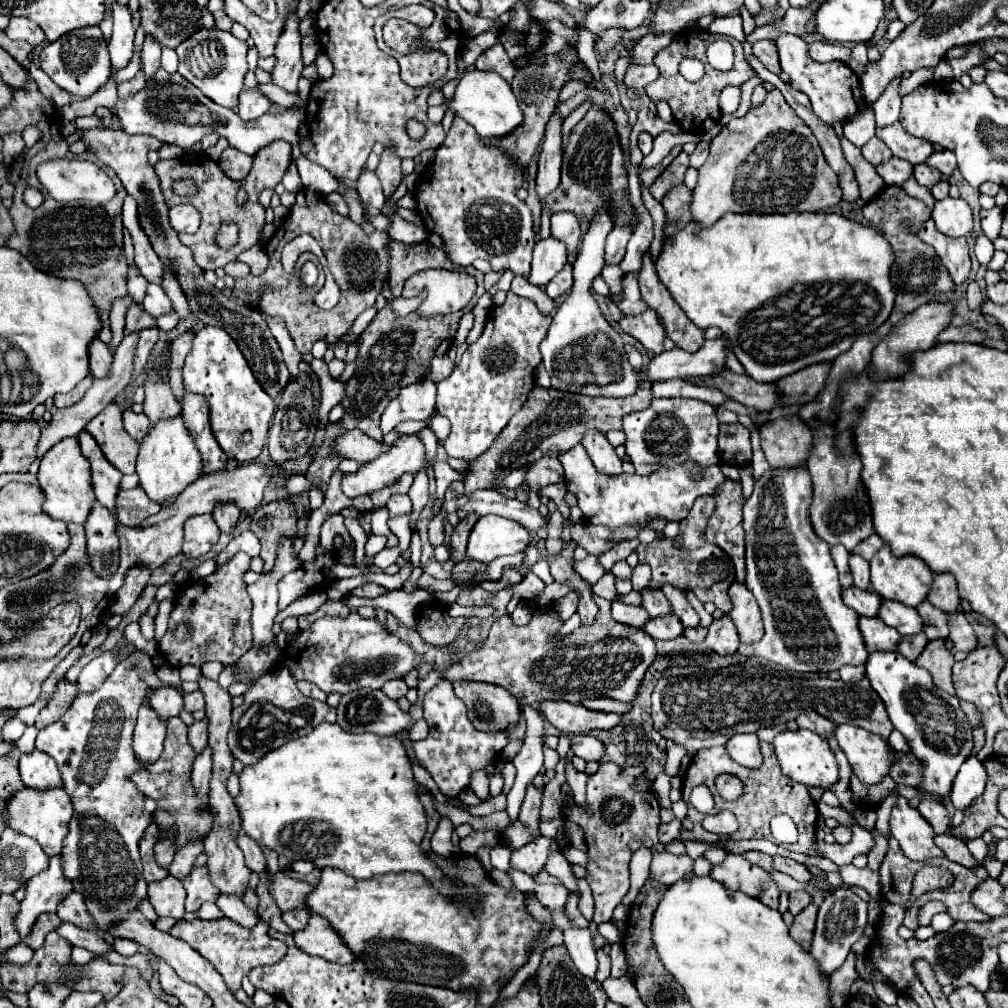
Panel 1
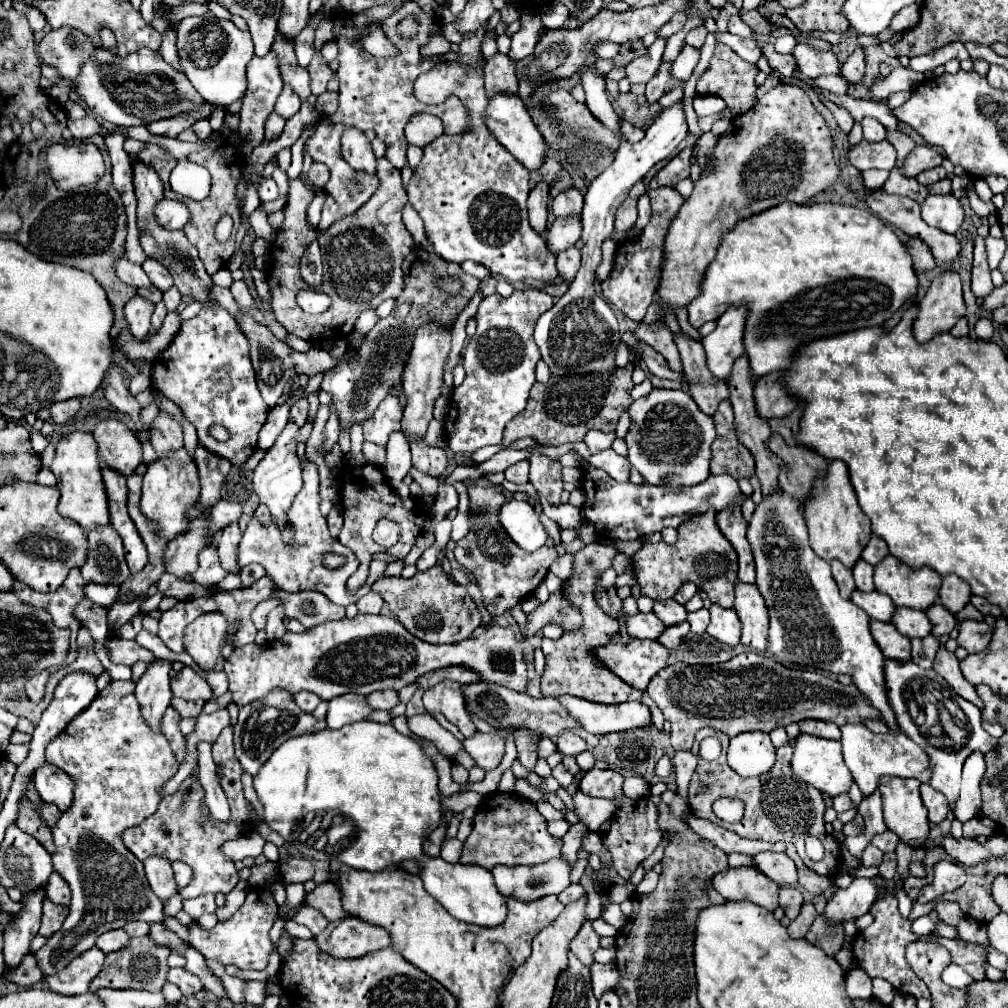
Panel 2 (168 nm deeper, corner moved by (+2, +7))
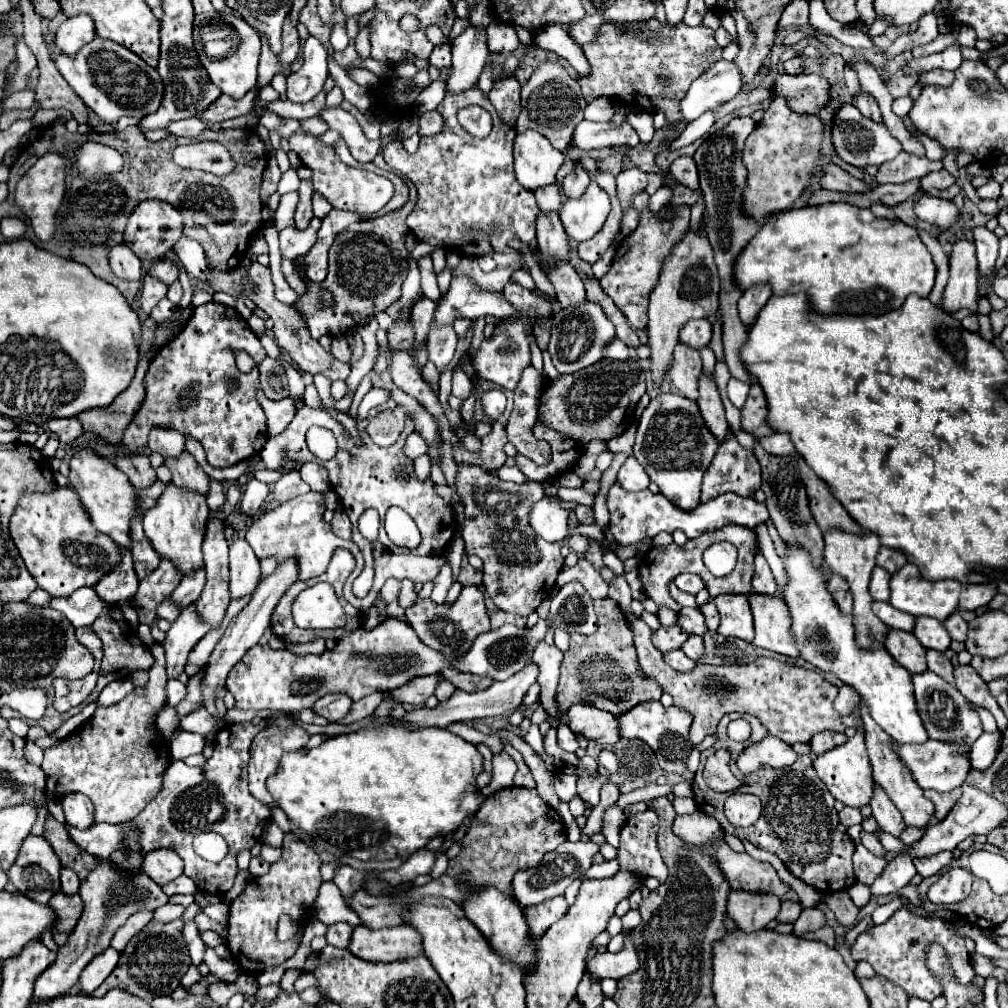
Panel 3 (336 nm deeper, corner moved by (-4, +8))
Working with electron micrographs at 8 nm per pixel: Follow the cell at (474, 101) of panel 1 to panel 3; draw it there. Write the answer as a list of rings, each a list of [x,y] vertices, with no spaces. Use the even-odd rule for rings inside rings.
[[[526,131],[526,135],[516,135],[514,159],[518,183],[528,191],[536,191],[556,183],[564,153],[554,149],[546,137],[538,135],[538,131]]]

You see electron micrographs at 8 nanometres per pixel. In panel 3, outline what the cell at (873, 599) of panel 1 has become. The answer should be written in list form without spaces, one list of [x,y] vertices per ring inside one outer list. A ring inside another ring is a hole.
[[[874,601],[874,603],[872,603],[872,609],[874,609],[874,613],[878,615],[878,619],[880,619],[884,625],[892,627],[892,629],[912,631],[914,625],[916,625],[914,615],[906,615],[906,613],[894,609],[890,603],[878,603],[878,601]]]

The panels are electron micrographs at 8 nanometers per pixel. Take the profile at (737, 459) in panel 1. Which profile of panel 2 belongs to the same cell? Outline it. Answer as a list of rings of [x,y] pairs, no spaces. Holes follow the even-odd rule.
[[[722,400],[716,414],[716,440],[712,444],[712,474],[730,474],[738,478],[750,478],[754,474],[754,456],[738,440],[734,428],[734,412],[730,400]]]

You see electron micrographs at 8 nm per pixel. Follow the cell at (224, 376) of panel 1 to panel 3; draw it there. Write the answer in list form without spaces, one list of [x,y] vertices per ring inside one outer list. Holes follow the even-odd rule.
[[[206,303],[196,307],[182,331],[176,337],[172,337],[164,347],[160,347],[154,359],[150,361],[150,369],[144,375],[146,397],[132,423],[126,427],[120,447],[124,449],[124,453],[138,453],[140,449],[148,447],[148,435],[152,427],[166,427],[176,429],[192,439],[198,439],[212,467],[230,467],[252,455],[258,455],[268,439],[266,415],[256,401],[258,365],[264,361],[264,357],[266,351],[260,339],[252,333],[246,319],[234,307],[226,307],[220,303]],[[236,351],[246,351],[254,359],[256,365],[250,373],[242,373],[236,367]]]

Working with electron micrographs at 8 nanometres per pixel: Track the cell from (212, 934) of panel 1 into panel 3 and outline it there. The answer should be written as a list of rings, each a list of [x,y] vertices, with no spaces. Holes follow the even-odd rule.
[[[286,833],[282,843],[282,859],[270,865],[270,871],[264,877],[254,877],[246,883],[244,891],[230,905],[230,923],[228,923],[228,949],[238,959],[238,963],[252,973],[262,971],[264,967],[282,965],[290,959],[298,949],[298,939],[278,941],[276,925],[282,915],[288,915],[292,921],[300,921],[304,913],[304,903],[308,901],[308,913],[312,909],[314,899],[318,897],[318,889],[322,885],[320,879],[320,857],[308,847],[298,835]]]

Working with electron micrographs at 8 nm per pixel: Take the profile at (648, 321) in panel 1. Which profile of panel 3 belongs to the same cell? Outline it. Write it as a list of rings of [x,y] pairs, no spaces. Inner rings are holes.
[[[678,343],[674,349],[674,367],[670,367],[668,379],[680,391],[680,395],[698,401],[698,379],[702,373],[702,359],[698,351],[690,351],[690,347]]]

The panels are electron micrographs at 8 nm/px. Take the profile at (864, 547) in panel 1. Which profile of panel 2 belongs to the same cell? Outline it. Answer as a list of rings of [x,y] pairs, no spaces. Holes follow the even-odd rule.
[[[872,534],[870,540],[868,540],[868,544],[866,544],[864,550],[862,550],[862,558],[864,558],[868,564],[874,566],[874,564],[878,564],[886,554],[888,554],[886,542],[884,542],[880,536]]]

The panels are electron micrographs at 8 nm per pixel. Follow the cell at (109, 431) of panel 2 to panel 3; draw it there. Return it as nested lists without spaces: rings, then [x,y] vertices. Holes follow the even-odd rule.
[[[124,455],[116,459],[116,467],[128,475],[136,489],[148,489],[156,483],[156,471],[150,467],[148,455]]]

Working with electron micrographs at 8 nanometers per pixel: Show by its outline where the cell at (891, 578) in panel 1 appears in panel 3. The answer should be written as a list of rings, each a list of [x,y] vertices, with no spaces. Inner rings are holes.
[[[906,565],[902,567],[902,571],[896,571],[892,575],[892,581],[890,581],[890,591],[892,591],[892,597],[890,597],[890,605],[904,611],[904,613],[910,613],[914,617],[934,617],[938,621],[946,621],[956,609],[958,609],[958,601],[960,601],[960,591],[962,591],[962,583],[956,581],[956,579],[944,579],[944,581],[926,581],[918,567],[914,565]]]

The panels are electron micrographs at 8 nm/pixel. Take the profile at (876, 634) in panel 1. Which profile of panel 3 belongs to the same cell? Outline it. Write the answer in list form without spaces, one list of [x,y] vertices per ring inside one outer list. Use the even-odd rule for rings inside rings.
[[[890,631],[886,637],[888,653],[912,675],[928,671],[926,667],[926,649],[918,643],[914,633],[908,631]]]

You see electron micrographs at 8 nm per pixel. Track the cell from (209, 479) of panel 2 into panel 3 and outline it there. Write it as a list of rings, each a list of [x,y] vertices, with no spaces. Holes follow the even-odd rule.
[[[210,517],[206,529],[204,551],[204,569],[206,569],[206,585],[196,601],[198,613],[206,623],[216,629],[222,623],[226,607],[230,603],[228,591],[228,543],[224,537],[224,523],[220,519]]]

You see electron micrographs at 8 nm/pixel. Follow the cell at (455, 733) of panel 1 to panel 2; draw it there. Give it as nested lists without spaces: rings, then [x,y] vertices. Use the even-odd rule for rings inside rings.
[[[444,680],[424,692],[424,708],[428,714],[442,714],[446,720],[458,726],[458,730],[470,738],[476,734],[476,726],[464,706],[460,684]]]

